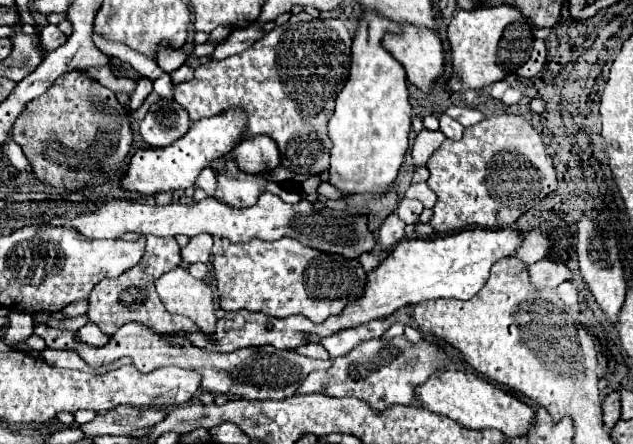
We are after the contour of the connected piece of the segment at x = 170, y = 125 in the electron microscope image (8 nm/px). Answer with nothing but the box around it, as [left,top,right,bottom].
[141,101,189,149]

